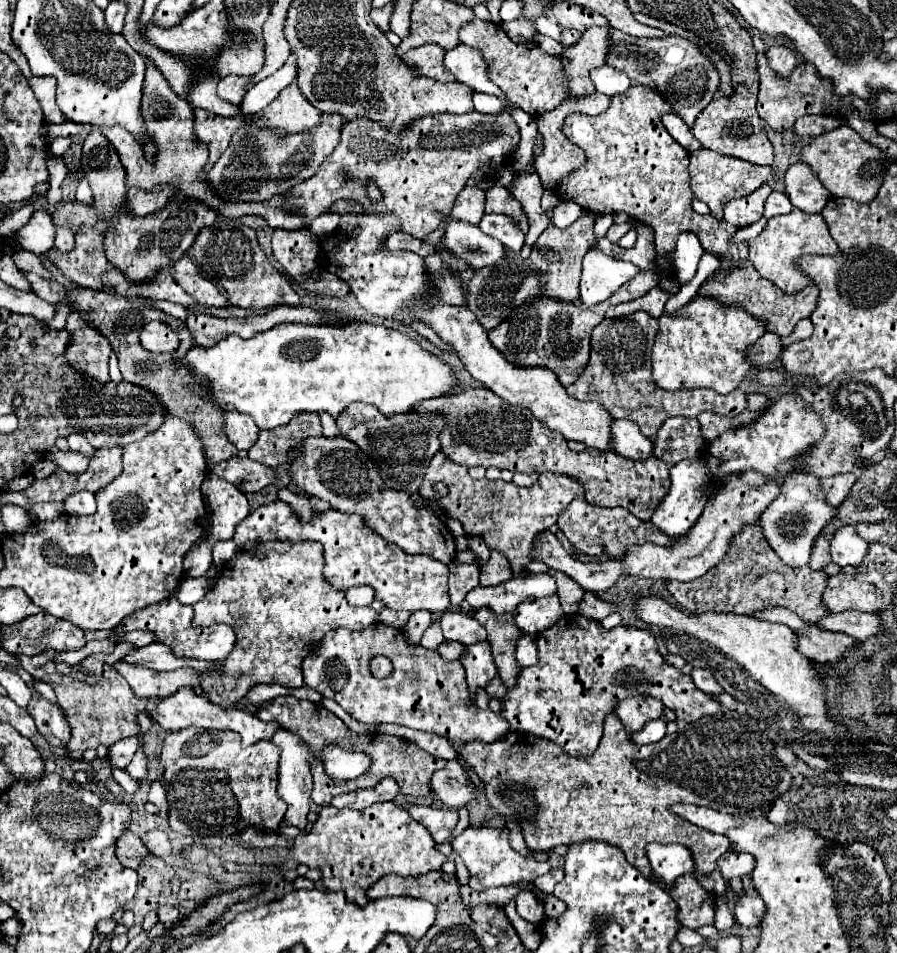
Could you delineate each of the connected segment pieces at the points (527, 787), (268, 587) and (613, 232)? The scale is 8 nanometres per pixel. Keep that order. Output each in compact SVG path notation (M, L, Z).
M714 715L706 717L706 721L698 719L682 733L674 733L674 737L666 735L658 745L636 745L618 717L606 717L604 735L600 747L592 757L570 757L568 753L558 755L558 745L546 741L542 737L510 731L502 739L494 743L466 743L458 747L462 759L466 759L488 793L490 805L504 819L514 819L526 839L530 855L548 853L552 847L566 843L578 843L582 839L602 839L610 845L616 845L624 851L630 865L634 865L646 879L660 885L664 891L670 891L672 899L680 903L680 923L690 929L698 929L704 925L714 925L716 913L716 895L706 891L694 873L686 873L674 881L674 885L666 885L654 879L650 869L650 861L646 857L648 843L680 843L690 849L694 859L694 869L700 875L708 875L718 869L718 857L730 849L730 841L724 835L710 833L690 821L682 821L676 813L670 811L674 803L694 803L702 807L710 807L734 817L764 817L774 801L792 787L792 775L786 773L786 765L776 755L776 745L762 733L760 723L750 715Z
M274 541L264 547L256 547L252 551L238 551L226 565L220 569L222 577L218 585L206 593L206 597L194 603L194 625L212 625L212 623L228 623L236 627L236 647L230 657L224 661L224 675L210 677L202 675L202 687L214 703L222 703L222 707L234 707L238 699L242 699L250 685L256 683L280 683L284 687L302 687L302 661L310 649L316 647L322 637L336 629L346 627L350 631L364 629L378 621L376 611L372 607L352 607L348 605L344 593L330 589L326 581L322 581L322 545L314 541L304 543L282 543Z
M616 213L614 215L614 225L608 229L608 233L606 233L606 237L610 239L610 241L618 241L626 231L630 231L632 229L632 223L628 223L628 215L626 213Z

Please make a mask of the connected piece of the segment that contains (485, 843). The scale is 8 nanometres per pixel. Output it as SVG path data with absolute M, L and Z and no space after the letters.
M466 827L458 837L450 841L452 849L462 857L470 871L468 887L474 891L484 891L490 887L502 887L512 885L520 881L534 881L536 877L548 873L552 867L548 861L540 863L534 857L520 855L510 845L510 829L496 829L496 827Z

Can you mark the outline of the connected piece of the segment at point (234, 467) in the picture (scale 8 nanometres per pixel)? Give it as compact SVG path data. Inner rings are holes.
M232 457L222 463L216 463L210 467L210 471L230 481L234 487L242 489L242 493L256 493L276 481L274 469L250 459L240 459L240 457Z

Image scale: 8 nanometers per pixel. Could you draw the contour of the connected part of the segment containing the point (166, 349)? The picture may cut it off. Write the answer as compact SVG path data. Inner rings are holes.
M150 321L142 329L142 345L152 353L174 353L178 349L178 333L162 321Z

